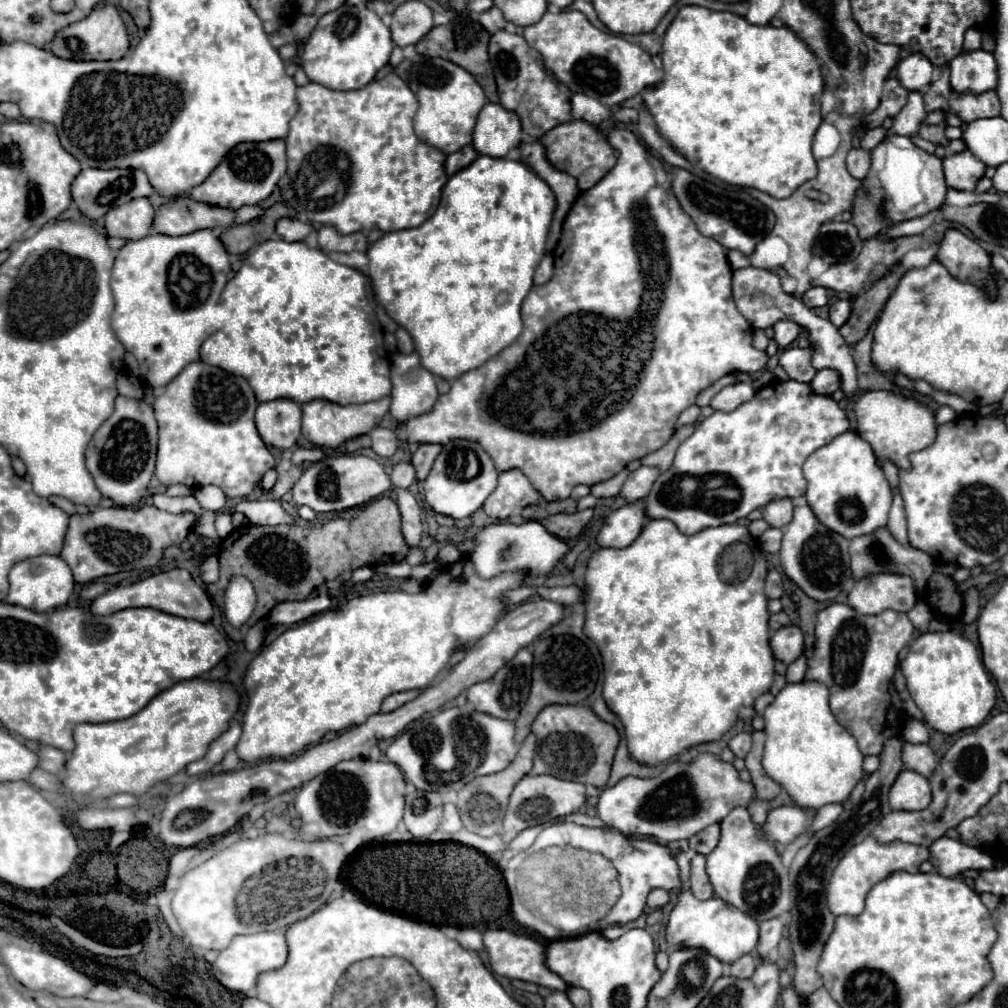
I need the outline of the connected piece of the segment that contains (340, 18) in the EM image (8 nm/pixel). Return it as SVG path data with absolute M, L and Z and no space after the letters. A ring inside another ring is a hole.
M360 3L352 9L340 7L336 11L326 13L312 31L300 57L300 65L310 77L310 81L338 91L366 87L388 65L388 59L394 49L390 32L393 12L380 17L366 3Z

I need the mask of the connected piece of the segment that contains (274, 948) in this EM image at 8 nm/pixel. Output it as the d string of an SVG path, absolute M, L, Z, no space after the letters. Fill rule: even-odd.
M264 931L264 933L254 933L254 935L238 935L236 939L232 939L232 943L224 951L220 951L212 969L214 969L216 979L224 987L228 987L234 993L248 995L256 989L256 979L262 973L284 967L286 959L288 959L288 947L286 947L284 933L282 931Z

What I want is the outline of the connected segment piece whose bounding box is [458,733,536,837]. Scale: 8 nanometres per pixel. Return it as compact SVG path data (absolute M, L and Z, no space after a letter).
M530 733L516 759L500 773L494 773L494 775L484 775L484 777L476 777L472 779L470 783L466 783L460 793L458 793L458 811L460 811L460 817L462 817L462 823L466 829L478 833L478 835L484 835L484 837L490 837L490 835L496 835L500 833L502 829L502 819L504 819L504 811L508 807L508 797L512 793L512 787L524 777L530 773L532 769L532 757L534 757L534 749L536 749L536 737Z

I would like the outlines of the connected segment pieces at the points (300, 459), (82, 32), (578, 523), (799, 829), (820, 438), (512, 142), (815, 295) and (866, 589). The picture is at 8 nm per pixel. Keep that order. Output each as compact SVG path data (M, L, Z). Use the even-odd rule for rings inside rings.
M314 447L314 449L294 449L292 451L292 463L294 465L304 465L304 463L314 463L314 461L320 461L324 457L324 451Z
M114 5L96 7L86 19L68 25L52 39L52 53L62 59L76 61L112 61L122 59L130 47L126 25Z
M592 509L578 511L574 515L562 515L562 513L560 515L550 515L542 523L552 535L566 541L566 539L580 537L590 521L592 521Z
M792 805L792 807L778 807L768 813L766 825L760 829L762 835L770 837L776 845L788 845L794 837L804 833L812 823L808 811Z
M776 381L756 391L754 399L740 405L732 413L714 411L708 419L704 419L696 431L678 447L674 457L674 465L668 475L660 475L654 483L648 501L646 513L652 519L670 519L684 535L694 535L706 527L718 527L726 523L736 523L738 519L746 517L750 511L758 507L766 507L774 499L794 499L806 493L806 479L802 475L804 459L816 451L818 447L830 443L838 435L850 429L848 413L840 409L840 405L830 395L818 395L810 387L810 383L798 381ZM672 475L686 475L696 477L700 481L698 491L692 495L690 503L678 503L674 491Z
M486 103L478 115L474 133L472 133L472 145L480 155L488 157L506 157L510 149L516 149L522 139L522 129L520 129L520 119L516 113L506 111L500 103Z
M810 287L810 289L804 293L802 301L804 301L810 309L814 309L814 307L824 307L826 301L828 301L826 289L824 289L824 287Z
M872 573L856 579L848 593L848 605L862 615L878 615L886 609L908 613L916 601L914 581L896 573Z

